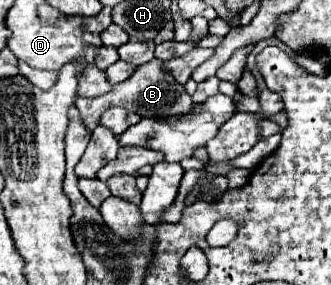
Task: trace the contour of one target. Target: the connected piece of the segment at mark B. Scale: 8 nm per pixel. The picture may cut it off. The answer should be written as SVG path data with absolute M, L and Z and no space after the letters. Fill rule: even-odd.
M150 60L142 66L136 68L136 72L122 84L116 84L112 88L112 92L104 94L104 96L98 96L98 98L76 98L76 108L80 110L80 118L84 122L84 126L88 130L94 130L98 126L98 120L100 120L100 114L104 110L108 110L110 106L122 106L126 110L132 110L136 112L138 116L146 116L146 118L168 118L168 116L180 116L180 114L186 114L190 108L192 108L192 100L190 96L186 94L184 86L180 86L172 74L164 72L162 70L162 62L160 60Z

